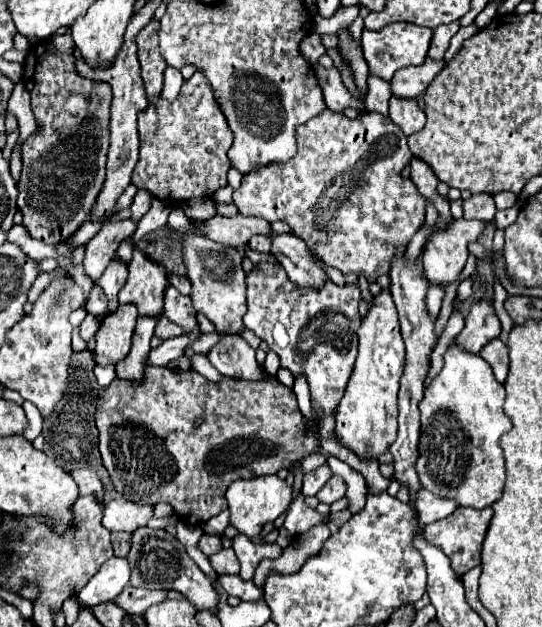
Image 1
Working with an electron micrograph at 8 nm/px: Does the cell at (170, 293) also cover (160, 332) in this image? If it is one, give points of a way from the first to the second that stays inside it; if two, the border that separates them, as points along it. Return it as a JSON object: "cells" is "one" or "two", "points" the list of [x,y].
{"cells":"two","points":[[163,314],[170,321],[176,322],[179,326],[182,326],[184,333]]}

